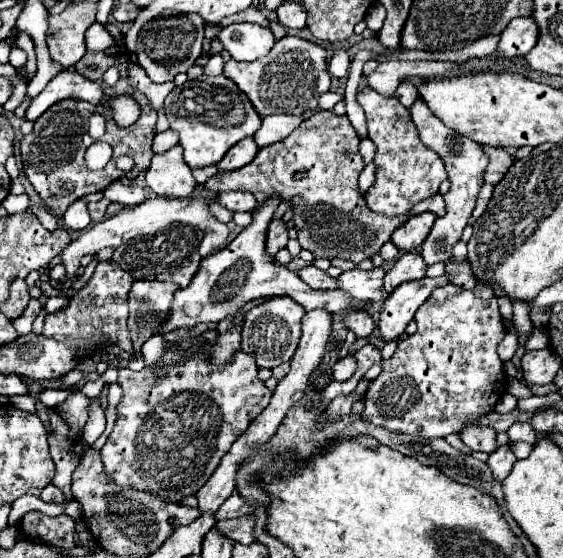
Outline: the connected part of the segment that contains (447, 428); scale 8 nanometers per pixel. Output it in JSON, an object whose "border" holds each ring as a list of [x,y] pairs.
{"border":[[[448,284],[444,288],[434,290],[430,300],[426,300],[426,304],[418,308],[416,324],[416,334],[402,340],[392,358],[382,360],[382,372],[370,382],[364,396],[362,420],[386,428],[388,432],[446,438],[448,434],[460,432],[466,424],[476,422],[494,412],[496,402],[506,392],[504,364],[496,352],[496,346],[506,334],[504,320],[500,316],[498,302],[490,286],[462,290],[454,284]]]}

